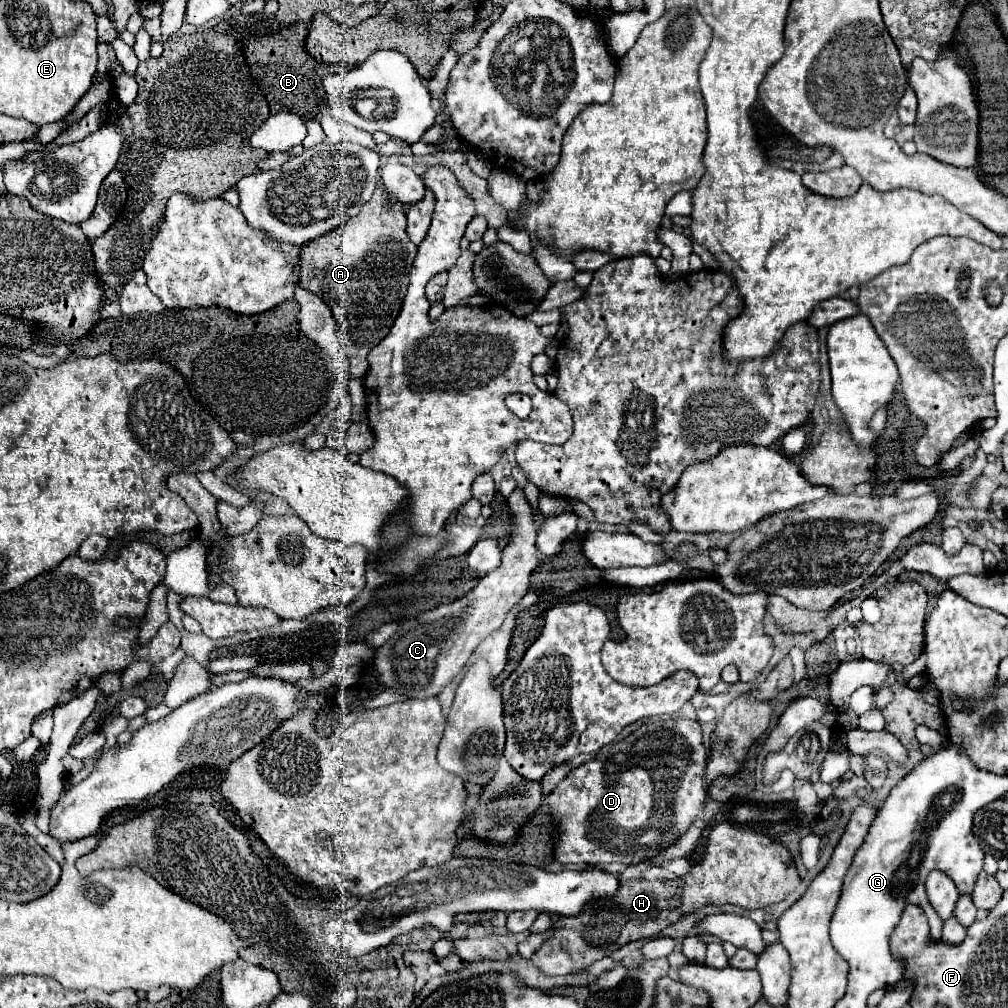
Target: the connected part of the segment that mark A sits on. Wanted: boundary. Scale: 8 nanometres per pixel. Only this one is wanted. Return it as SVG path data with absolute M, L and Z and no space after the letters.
M378 182L374 196L362 206L360 214L338 226L338 230L302 246L300 286L326 298L336 316L342 346L350 358L350 374L358 380L368 370L368 352L390 332L400 314L410 266L416 256L416 246L408 242L406 210L402 206L386 206L382 182Z

